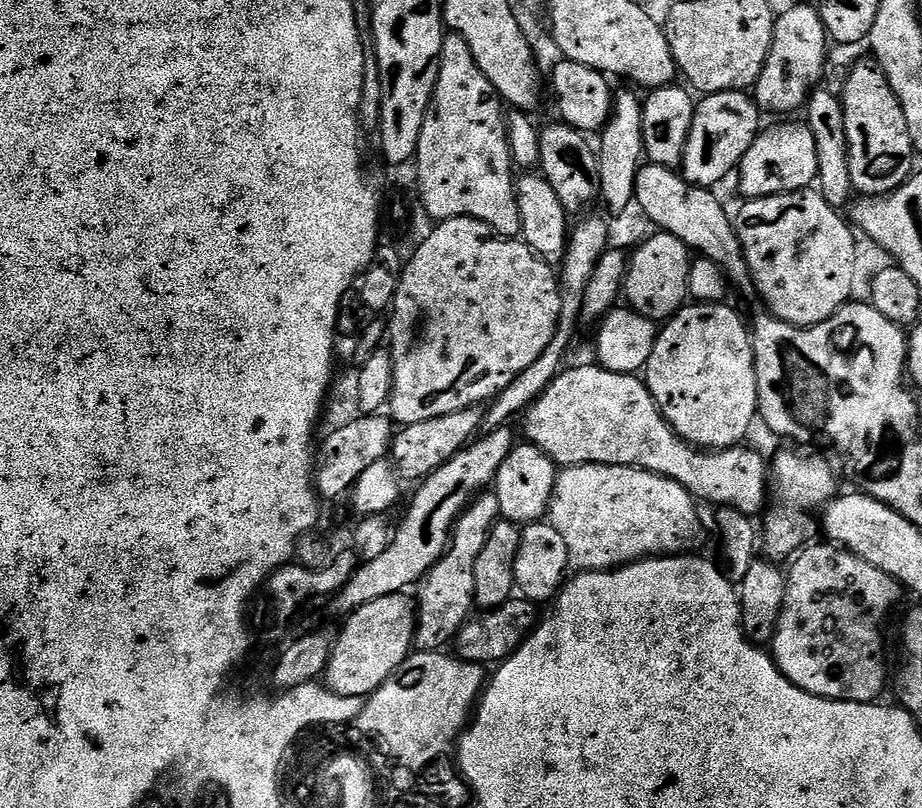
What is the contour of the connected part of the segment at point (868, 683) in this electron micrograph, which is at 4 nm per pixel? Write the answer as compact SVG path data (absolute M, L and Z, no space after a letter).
M831 542L823 543L805 547L791 561L792 569L787 569L786 602L782 606L776 634L772 637L770 652L782 675L794 686L823 700L871 704L883 697L880 695L888 676L884 669L884 636L880 631L892 607L900 600L902 586L893 576L878 570L878 566L870 566L870 562L858 558L847 548Z

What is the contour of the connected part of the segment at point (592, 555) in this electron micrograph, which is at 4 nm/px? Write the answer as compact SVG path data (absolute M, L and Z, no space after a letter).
M606 464L565 467L556 477L548 522L565 539L568 567L578 574L608 571L653 555L679 555L689 551L702 534L697 501L680 483L641 468Z

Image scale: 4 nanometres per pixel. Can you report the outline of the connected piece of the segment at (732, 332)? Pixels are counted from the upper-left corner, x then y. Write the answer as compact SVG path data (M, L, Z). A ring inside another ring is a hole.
M689 303L657 331L654 350L642 369L647 384L664 420L680 439L700 450L734 448L758 420L758 378L749 325L728 305Z

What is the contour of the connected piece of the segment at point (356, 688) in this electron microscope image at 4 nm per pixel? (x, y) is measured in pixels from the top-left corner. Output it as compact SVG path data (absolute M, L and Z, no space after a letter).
M390 594L386 598L374 598L374 602L366 602L351 616L343 621L344 629L339 629L336 645L328 663L326 673L327 687L331 688L337 696L358 696L367 698L377 692L393 674L412 655L414 645L412 639L416 633L417 605L408 597L408 594Z

